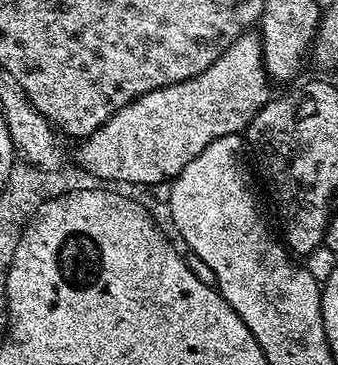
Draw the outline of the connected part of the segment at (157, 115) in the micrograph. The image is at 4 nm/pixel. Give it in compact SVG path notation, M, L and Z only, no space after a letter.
M254 32L243 33L208 69L201 71L201 75L141 95L136 101L121 107L121 111L114 113L104 125L97 127L87 145L79 141L83 147L83 164L104 177L155 181L158 184L170 182L186 165L193 163L193 159L197 159L197 155L201 155L201 151L205 151L213 139L234 133L242 134L257 111L261 111L261 107L271 100L271 88L272 82L263 65L262 40Z

